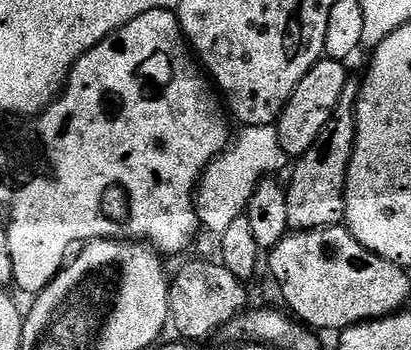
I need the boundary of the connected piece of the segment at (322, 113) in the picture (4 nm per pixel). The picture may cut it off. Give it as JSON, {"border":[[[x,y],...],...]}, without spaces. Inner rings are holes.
{"border":[[[324,59],[312,67],[309,75],[301,79],[301,83],[297,83],[289,103],[283,108],[277,122],[281,147],[288,158],[303,157],[305,151],[313,147],[317,135],[321,135],[325,123],[329,123],[329,115],[333,115],[333,111],[339,106],[341,91],[345,91],[345,83],[349,80],[347,68],[342,61]]]}

